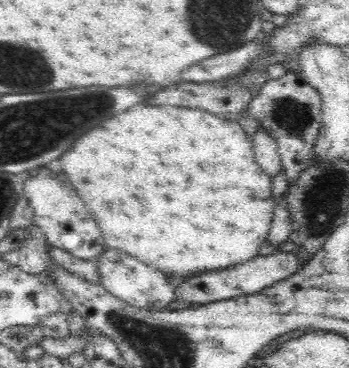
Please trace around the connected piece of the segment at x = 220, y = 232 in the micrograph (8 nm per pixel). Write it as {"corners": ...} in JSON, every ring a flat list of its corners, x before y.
{"corners":[[137,104,111,119,107,119,101,127,91,129,83,137,79,137,73,147,57,159,60,171,67,176,73,189,85,204,87,211,99,226,105,248,121,250,123,253,145,262,152,268,168,275,203,274,213,269,225,269,231,265,239,265,257,256,257,249,268,237,273,207,277,202,271,196,271,180,255,163,252,138,245,135,237,122,229,121,223,116,212,114,202,109,175,107,173,105,141,105]]}

